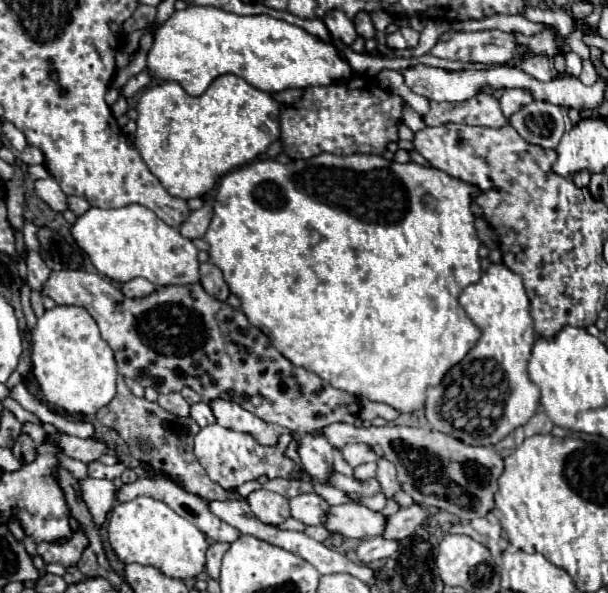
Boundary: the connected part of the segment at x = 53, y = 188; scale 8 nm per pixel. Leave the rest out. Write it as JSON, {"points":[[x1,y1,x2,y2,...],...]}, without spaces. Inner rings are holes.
{"points":[[53,177,35,181,35,191,51,209,55,209,59,213,67,209,67,195,61,191,61,187,55,183]]}

